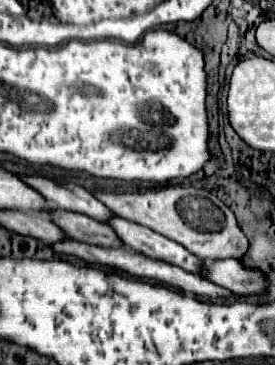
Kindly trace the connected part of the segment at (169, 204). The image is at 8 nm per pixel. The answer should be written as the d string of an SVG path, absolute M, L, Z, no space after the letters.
M168 186L162 190L148 190L144 194L94 194L116 216L138 222L196 254L200 260L242 258L248 250L248 238L236 222L234 212L212 192L196 190L194 186Z

